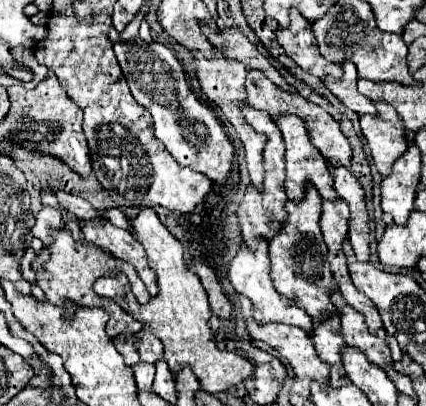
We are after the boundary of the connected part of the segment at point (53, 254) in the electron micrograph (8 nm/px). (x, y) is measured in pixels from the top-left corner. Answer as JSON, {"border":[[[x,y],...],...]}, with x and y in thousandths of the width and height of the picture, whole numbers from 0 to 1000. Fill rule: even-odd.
{"border":[[[155,562],[131,567],[131,576],[122,576],[122,586],[127,586],[127,596],[117,606],[103,606],[99,621],[89,631],[80,631],[80,640],[70,650],[80,675],[85,675],[89,704],[103,714],[108,734],[122,749],[136,749],[136,754],[146,754],[155,744],[169,744],[178,754],[230,754],[230,759],[244,759],[254,768],[254,778],[258,778],[254,803],[249,803],[249,823],[258,833],[268,833],[277,823],[315,823],[315,818],[324,818],[333,808],[333,798],[324,788],[305,783],[268,739],[239,734],[216,714],[216,700],[221,700],[221,690],[230,680],[249,680],[249,675],[258,675],[268,665],[282,665],[282,670],[291,670],[300,680],[310,719],[324,734],[324,744],[343,749],[352,739],[352,724],[347,724],[338,695],[324,685],[319,660],[310,650],[300,650],[300,645],[286,645],[286,640],[268,635],[258,621],[249,621],[249,616],[202,596],[202,591],[178,591],[164,576],[164,567],[155,567]]]}

